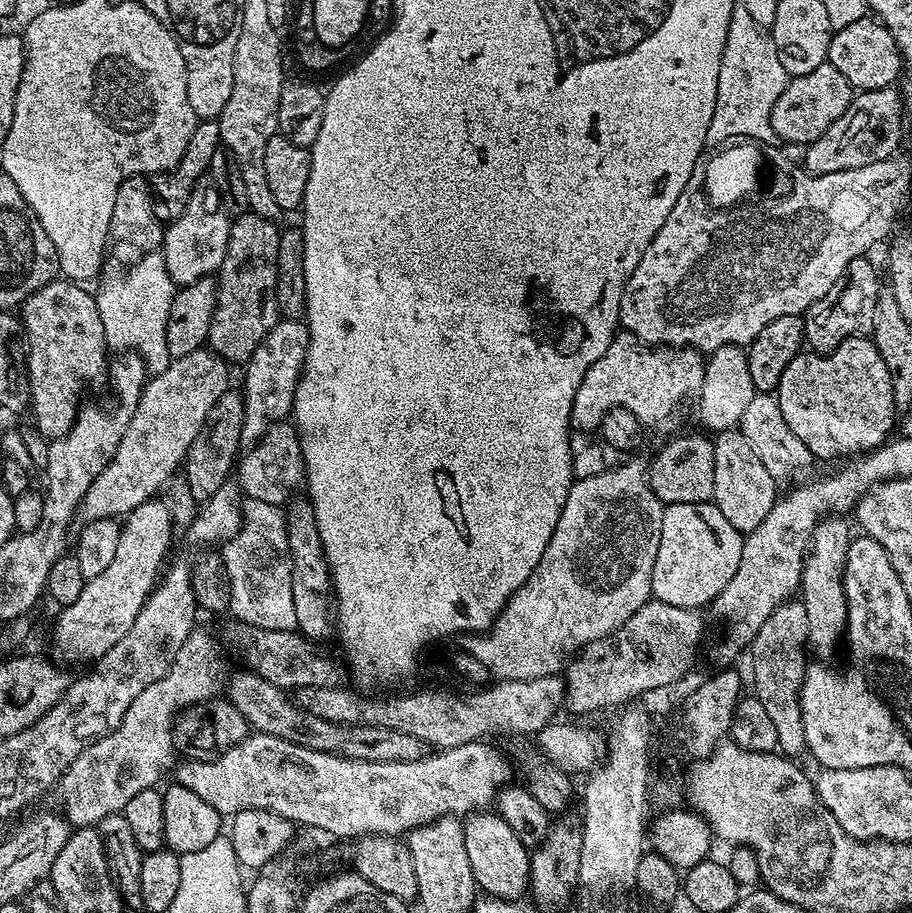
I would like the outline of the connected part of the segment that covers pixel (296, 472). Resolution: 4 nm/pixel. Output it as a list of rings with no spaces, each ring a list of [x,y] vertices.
[[[272,422],[265,428],[268,429],[265,430],[264,437],[249,452],[247,449],[239,457],[234,476],[235,479],[240,479],[240,488],[245,497],[284,506],[297,495],[299,488],[296,487],[299,484],[301,487],[306,480],[300,435],[292,422]]]

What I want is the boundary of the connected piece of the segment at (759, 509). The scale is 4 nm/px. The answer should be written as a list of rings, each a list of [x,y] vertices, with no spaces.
[[[735,427],[717,431],[712,440],[714,446],[714,494],[712,500],[722,515],[728,519],[730,526],[742,534],[750,533],[754,526],[762,523],[762,518],[778,499],[778,482],[770,478],[766,466],[758,459],[758,454],[750,447],[750,442]]]

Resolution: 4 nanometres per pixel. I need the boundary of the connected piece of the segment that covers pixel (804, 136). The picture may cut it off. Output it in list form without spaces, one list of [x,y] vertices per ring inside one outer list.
[[[827,62],[818,66],[818,70],[810,70],[810,74],[791,77],[786,90],[778,94],[778,102],[774,102],[772,111],[777,141],[807,146],[822,138],[822,134],[826,134],[826,130],[846,114],[846,106],[850,106],[853,95],[850,82],[846,82],[839,70],[834,70],[834,66]]]

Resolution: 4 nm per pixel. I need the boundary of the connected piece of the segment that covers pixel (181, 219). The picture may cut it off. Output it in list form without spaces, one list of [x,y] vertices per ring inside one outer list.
[[[202,178],[194,186],[182,214],[165,227],[162,255],[170,278],[183,286],[198,282],[203,276],[219,273],[226,258],[226,246],[232,229],[230,217],[218,198],[218,190],[211,179]]]

